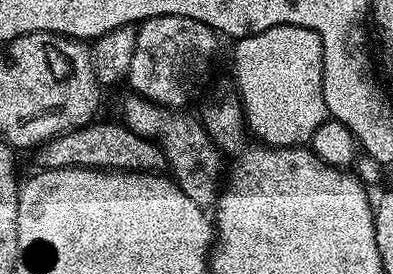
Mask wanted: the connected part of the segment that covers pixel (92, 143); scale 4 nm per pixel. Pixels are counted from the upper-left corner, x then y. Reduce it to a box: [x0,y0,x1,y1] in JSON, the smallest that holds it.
[34,122,169,173]

